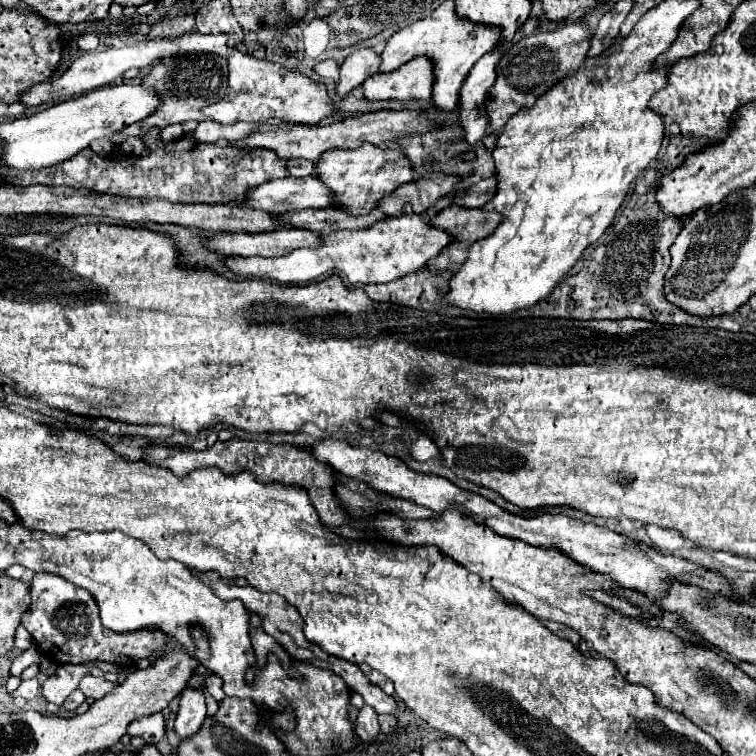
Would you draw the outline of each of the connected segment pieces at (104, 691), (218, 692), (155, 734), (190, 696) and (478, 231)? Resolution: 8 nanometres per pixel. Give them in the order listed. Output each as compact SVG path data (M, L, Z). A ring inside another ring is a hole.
M86 675L82 681L80 681L80 691L84 691L86 697L92 697L92 699L100 699L104 695L108 695L118 683L110 683L106 679L98 679L98 677L92 677L92 675Z
M210 673L206 679L206 687L208 687L208 691L210 691L210 695L216 699L216 701L222 701L224 699L224 681L218 677L218 675L214 675L214 673Z
M152 715L152 719L136 719L128 727L128 735L132 737L142 737L148 745L158 745L158 741L164 737L164 717Z
M184 689L180 697L180 709L174 721L174 733L178 739L188 739L200 731L206 719L206 703L204 695L196 689Z
M450 205L442 209L434 219L434 227L442 227L456 241L478 241L488 237L502 223L502 215L496 211L484 209L466 209L458 205Z

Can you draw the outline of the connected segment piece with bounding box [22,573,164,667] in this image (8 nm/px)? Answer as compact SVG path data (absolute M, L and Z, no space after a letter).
M36 573L32 579L30 611L22 615L22 625L34 637L40 651L52 655L58 663L108 661L114 665L134 665L138 659L150 659L164 647L164 633L142 629L132 633L114 633L100 623L98 607L88 591L48 573Z

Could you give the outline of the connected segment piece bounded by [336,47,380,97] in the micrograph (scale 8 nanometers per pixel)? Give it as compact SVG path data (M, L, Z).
M364 47L354 51L346 61L340 65L340 81L336 91L344 97L350 93L354 87L364 83L366 77L374 75L380 69L380 55L374 53L374 49Z

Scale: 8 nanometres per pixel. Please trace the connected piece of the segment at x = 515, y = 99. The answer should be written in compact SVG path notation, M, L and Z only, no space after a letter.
M570 23L552 33L540 31L532 37L526 37L526 39L520 39L518 43L514 43L500 59L498 69L496 69L498 79L496 79L494 87L488 91L486 111L490 117L490 125L488 125L486 133L498 135L504 129L510 115L514 115L522 107L532 107L532 103L546 89L550 89L560 79L572 75L572 71L576 71L586 59L586 53L590 49L590 37L592 37L590 29L586 29L578 23Z

